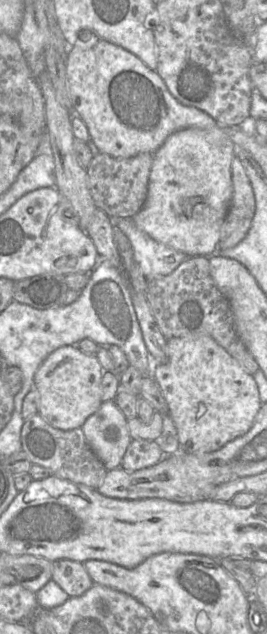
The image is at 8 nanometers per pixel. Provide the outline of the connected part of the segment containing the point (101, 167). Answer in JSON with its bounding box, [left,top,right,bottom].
[86,153,153,218]

